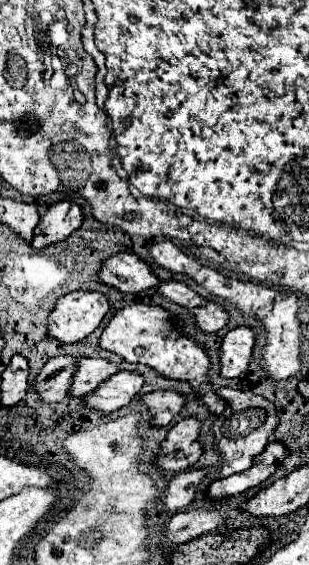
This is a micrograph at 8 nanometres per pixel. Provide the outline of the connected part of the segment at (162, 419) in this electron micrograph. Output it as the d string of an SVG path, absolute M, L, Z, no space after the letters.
M158 390L142 396L142 402L152 410L152 424L170 426L174 418L182 412L186 396L176 390Z

